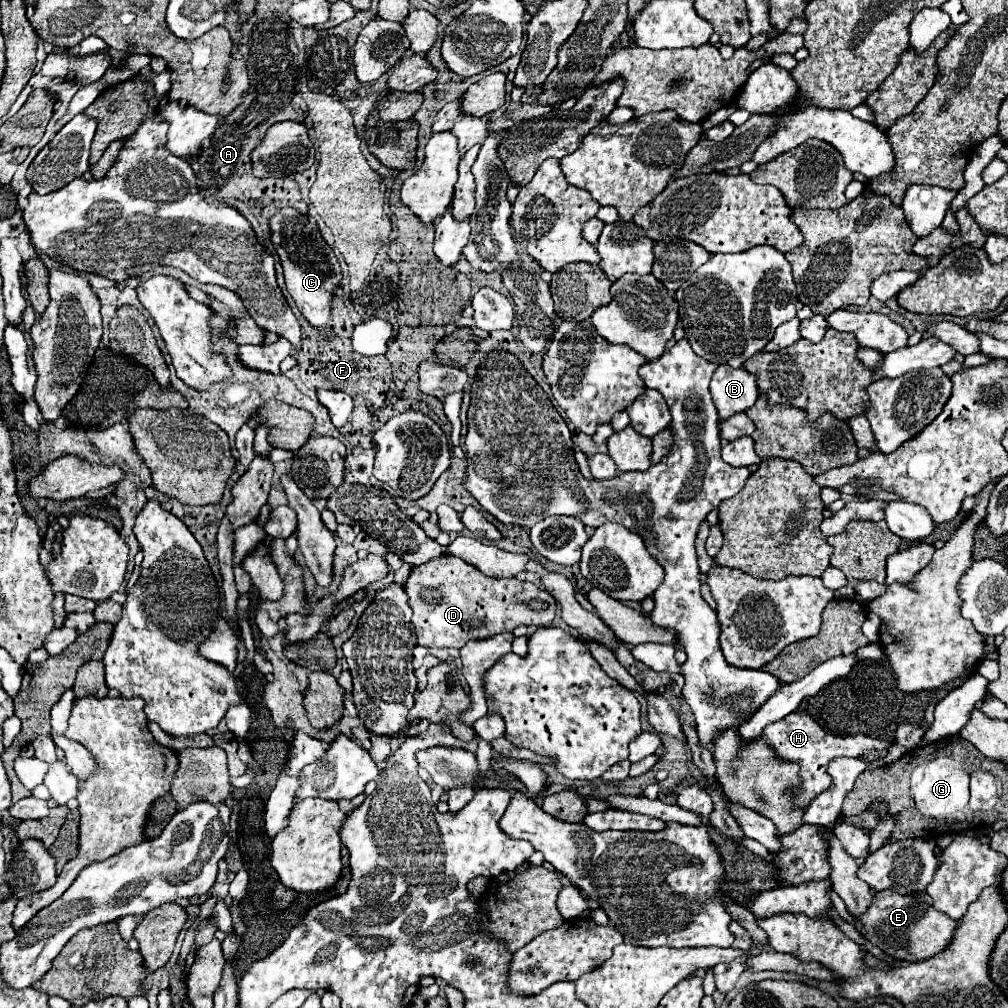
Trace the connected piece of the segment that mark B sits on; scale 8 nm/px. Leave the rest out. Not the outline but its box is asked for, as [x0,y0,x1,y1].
[711,365,757,419]

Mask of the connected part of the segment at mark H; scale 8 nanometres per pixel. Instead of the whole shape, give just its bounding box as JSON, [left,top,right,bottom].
[761,713,891,809]

